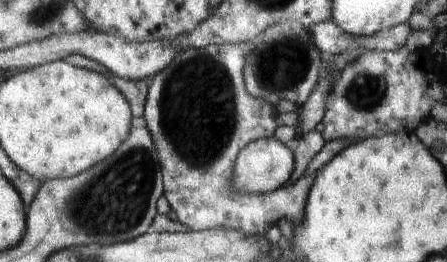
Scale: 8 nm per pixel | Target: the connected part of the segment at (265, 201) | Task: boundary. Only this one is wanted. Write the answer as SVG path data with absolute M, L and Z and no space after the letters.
M252 42L185 48L185 51L181 51L165 69L156 73L148 82L144 118L161 163L163 195L169 202L170 209L177 214L177 219L189 229L235 229L245 235L256 235L268 231L269 225L276 225L283 217L297 229L305 217L307 195L313 187L317 172L303 174L295 183L280 191L253 195L241 195L233 191L233 165L240 149L251 142L273 138L274 131L278 128L275 123L275 106L251 96L244 85L243 70L251 49Z

